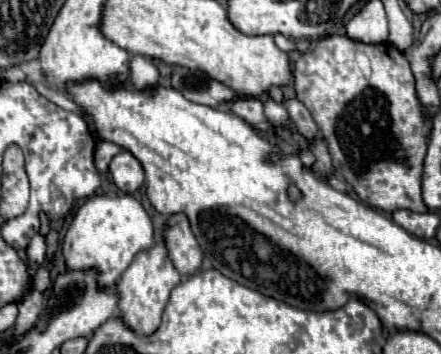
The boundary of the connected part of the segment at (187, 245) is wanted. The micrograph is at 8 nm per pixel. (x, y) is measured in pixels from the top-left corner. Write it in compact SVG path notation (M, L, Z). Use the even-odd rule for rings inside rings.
M183 213L171 215L167 219L163 239L169 249L169 257L181 275L193 275L201 267L203 251L199 249L199 243L191 233L189 221Z

